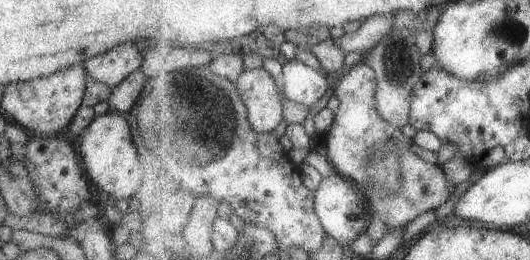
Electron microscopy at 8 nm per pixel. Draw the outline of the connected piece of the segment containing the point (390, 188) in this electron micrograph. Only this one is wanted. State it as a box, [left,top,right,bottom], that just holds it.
[327,62,457,232]

